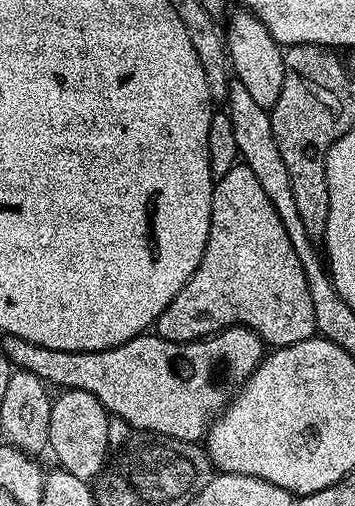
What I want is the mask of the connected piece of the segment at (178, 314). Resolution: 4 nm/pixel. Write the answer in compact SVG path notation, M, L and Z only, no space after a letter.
M238 164L227 172L227 176L214 181L208 232L207 248L203 260L199 260L199 268L195 268L191 280L187 280L175 300L167 304L156 320L158 338L195 342L198 338L218 334L229 326L246 326L259 335L266 347L276 348L299 344L317 334L315 308L311 308L311 292L307 288L307 276L303 276L303 264L299 264L299 256L295 256L295 248L291 248L291 240L287 240L283 220L279 220L275 208L271 208L271 200L267 200L267 192L263 192L251 168Z

